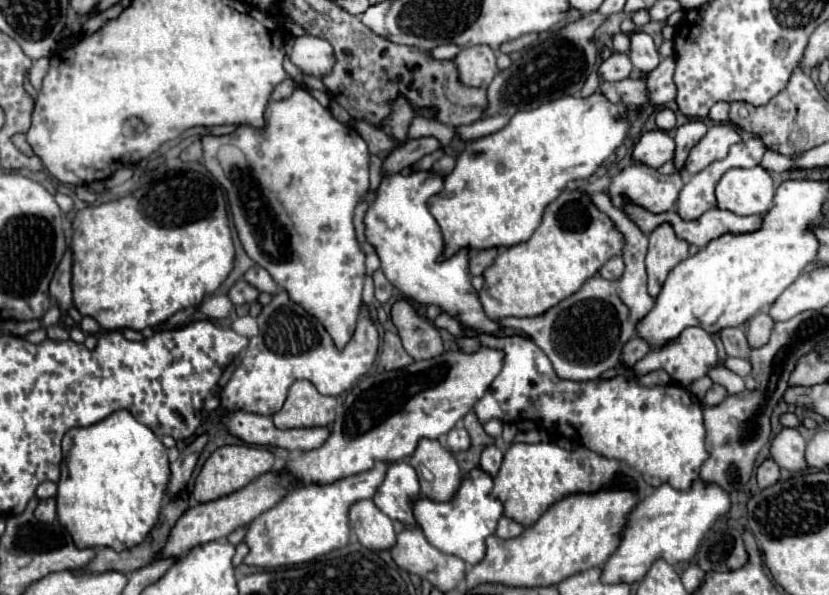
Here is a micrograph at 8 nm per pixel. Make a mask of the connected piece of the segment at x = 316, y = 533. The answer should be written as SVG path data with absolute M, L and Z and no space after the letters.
M380 461L370 471L356 473L328 485L310 483L290 489L288 495L276 507L268 509L250 523L248 533L244 537L244 543L250 547L250 553L246 555L244 563L272 569L284 565L298 565L314 557L326 555L334 549L342 549L350 539L348 509L360 499L374 497L376 489L384 481L388 465L390 463Z

